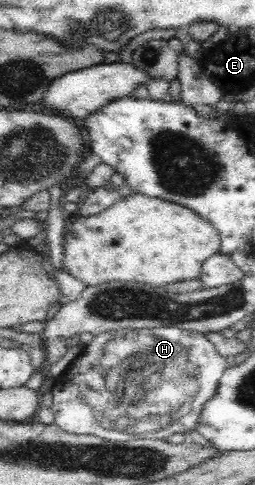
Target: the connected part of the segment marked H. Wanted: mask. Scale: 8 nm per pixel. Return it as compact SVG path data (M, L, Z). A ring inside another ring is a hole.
M153 327L152 329L132 329L124 328L102 332L93 336L91 343L84 346L82 352L71 362L64 373L59 376L60 381L57 384L77 384L77 390L57 390L55 388L55 400L52 404L52 413L54 414L54 423L71 434L76 435L95 435L106 441L125 442L131 439L149 439L159 440L167 439L171 434L181 434L181 432L191 432L195 430L196 424L199 422L201 411L204 404L215 396L217 386L219 386L221 375L225 369L229 367L225 361L225 357L216 353L215 345L211 344L201 333L195 331L180 330L177 327Z

